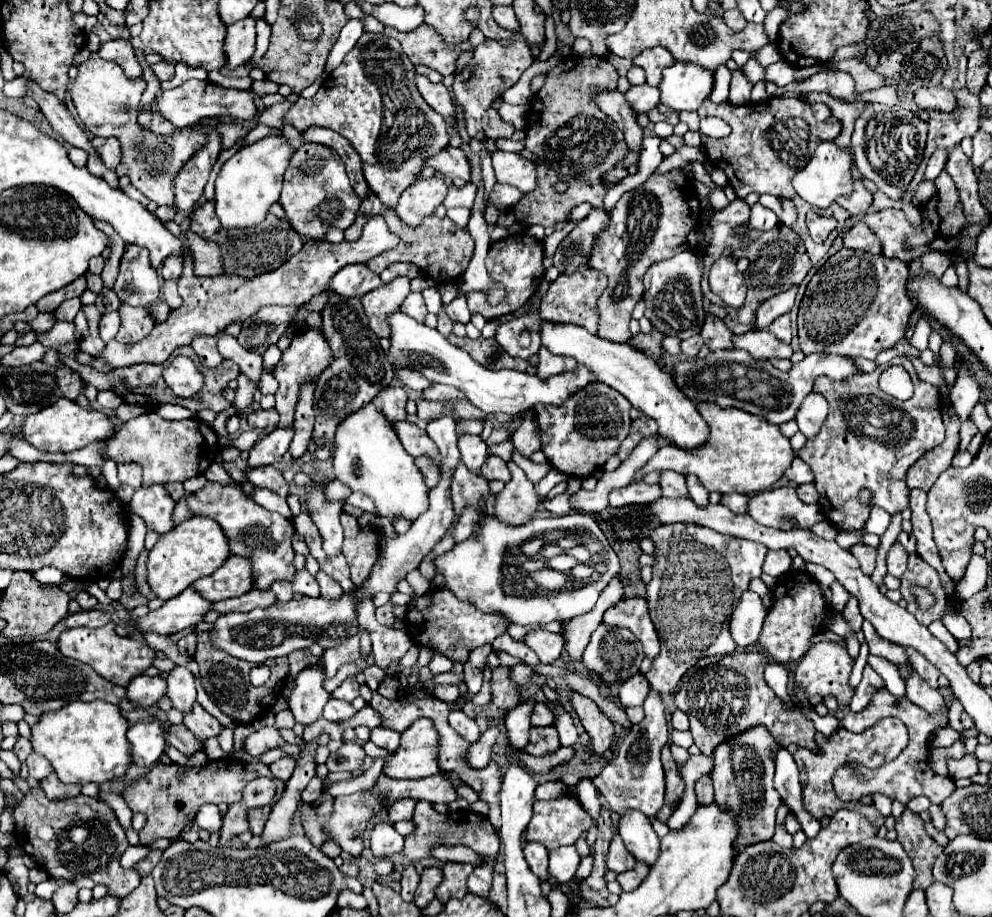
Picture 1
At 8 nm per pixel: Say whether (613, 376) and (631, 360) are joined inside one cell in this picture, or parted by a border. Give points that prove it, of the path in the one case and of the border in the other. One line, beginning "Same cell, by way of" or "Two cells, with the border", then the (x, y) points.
Same cell, by way of (619, 364)

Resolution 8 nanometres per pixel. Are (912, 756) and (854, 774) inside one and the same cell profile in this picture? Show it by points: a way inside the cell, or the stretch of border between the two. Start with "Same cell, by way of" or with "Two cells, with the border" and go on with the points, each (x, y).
Same cell, by way of (861, 778)

